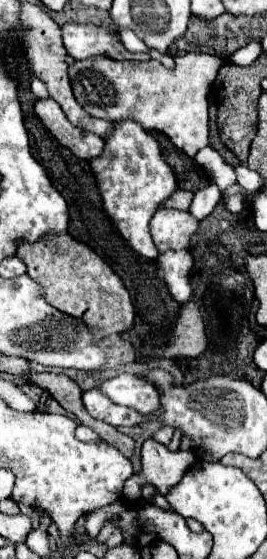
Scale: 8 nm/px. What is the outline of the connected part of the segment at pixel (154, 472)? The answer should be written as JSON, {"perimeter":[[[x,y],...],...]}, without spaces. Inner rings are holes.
{"perimeter":[[[148,438],[141,449],[142,473],[132,475],[124,483],[124,497],[130,501],[140,499],[140,489],[144,483],[154,485],[156,489],[160,489],[160,493],[166,495],[168,487],[176,485],[176,481],[190,465],[194,465],[194,461],[196,455],[192,451],[174,453],[156,439]]]}

